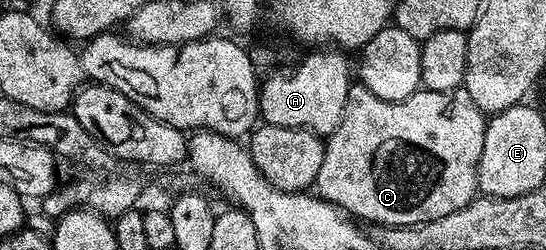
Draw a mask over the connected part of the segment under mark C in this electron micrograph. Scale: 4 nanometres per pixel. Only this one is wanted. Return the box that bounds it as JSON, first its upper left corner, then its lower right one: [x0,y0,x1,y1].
[316,84,487,226]

